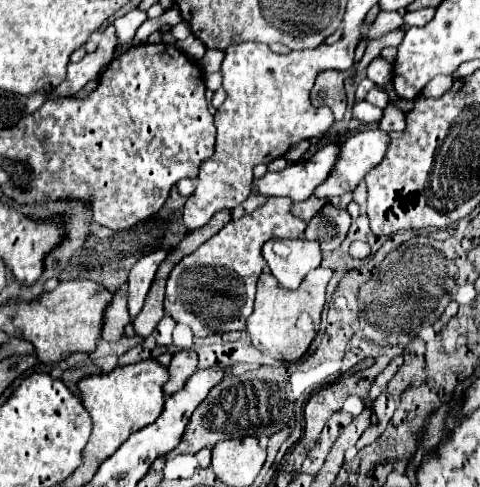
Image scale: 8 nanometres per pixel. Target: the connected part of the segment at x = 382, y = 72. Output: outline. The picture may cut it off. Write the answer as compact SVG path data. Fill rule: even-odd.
M376 57L376 59L368 65L368 69L366 69L366 77L368 77L370 81L374 81L376 85L384 87L386 83L392 81L392 63Z

